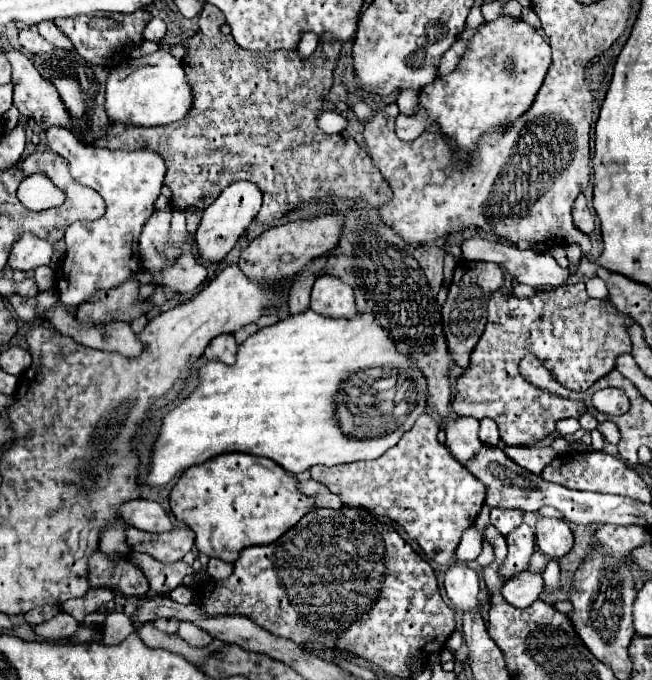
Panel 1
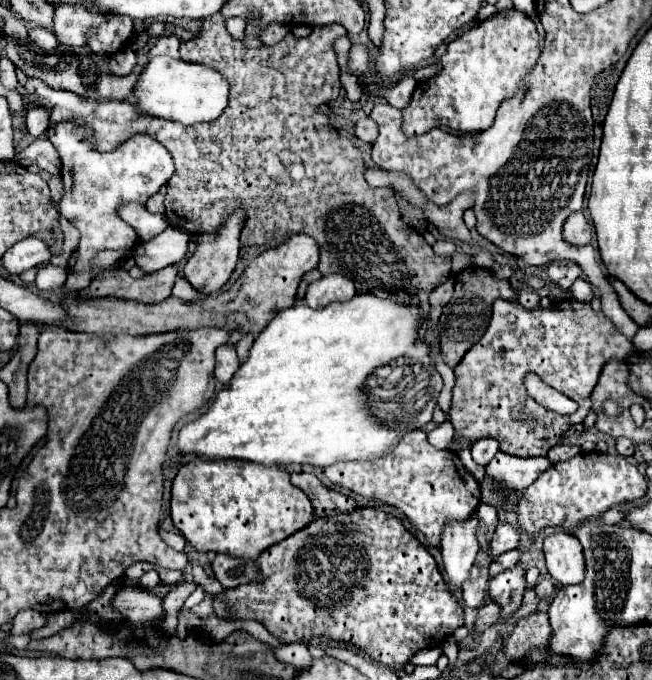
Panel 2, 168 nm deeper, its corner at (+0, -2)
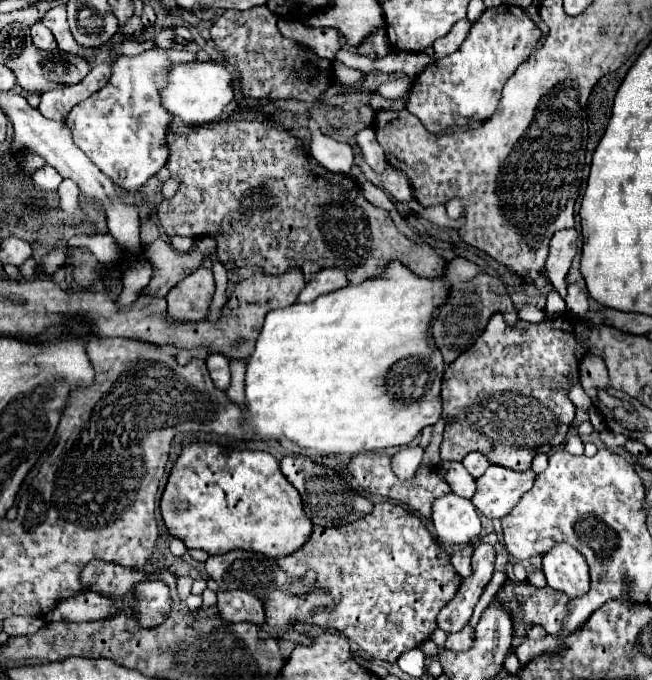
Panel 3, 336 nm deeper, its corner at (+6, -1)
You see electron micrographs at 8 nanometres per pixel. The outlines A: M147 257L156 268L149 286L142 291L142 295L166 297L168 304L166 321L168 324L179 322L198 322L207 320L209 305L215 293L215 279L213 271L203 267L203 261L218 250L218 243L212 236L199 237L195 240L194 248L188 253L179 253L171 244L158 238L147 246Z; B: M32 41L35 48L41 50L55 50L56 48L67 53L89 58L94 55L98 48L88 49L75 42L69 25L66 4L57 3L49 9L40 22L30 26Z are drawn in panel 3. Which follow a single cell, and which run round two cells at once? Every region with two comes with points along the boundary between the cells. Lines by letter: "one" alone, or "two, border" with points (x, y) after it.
A: two, border (202, 266), (187, 274), (166, 296)
B: two, border (40, 22), (50, 30), (58, 47)

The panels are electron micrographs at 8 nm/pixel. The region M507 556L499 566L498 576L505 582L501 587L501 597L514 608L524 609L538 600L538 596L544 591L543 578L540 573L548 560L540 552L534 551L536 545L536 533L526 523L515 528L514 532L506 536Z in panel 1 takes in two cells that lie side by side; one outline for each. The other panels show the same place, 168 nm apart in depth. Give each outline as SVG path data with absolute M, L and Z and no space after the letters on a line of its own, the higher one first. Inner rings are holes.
M526 523L515 528L514 532L506 536L507 556L499 566L498 576L504 582L515 579L521 572L525 572L531 558L534 556L536 533Z
M534 551L529 566L525 572L521 572L513 580L508 580L501 587L501 597L514 608L524 609L538 600L538 596L544 591L543 578L540 573L548 560L540 552Z

